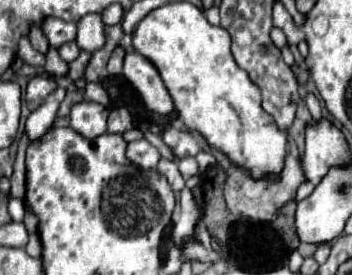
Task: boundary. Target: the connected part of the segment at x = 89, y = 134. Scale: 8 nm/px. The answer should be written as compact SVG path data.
M82 101L72 107L70 117L72 117L72 129L78 131L86 139L96 139L106 133L108 107L104 107L104 105L98 105L92 101Z

